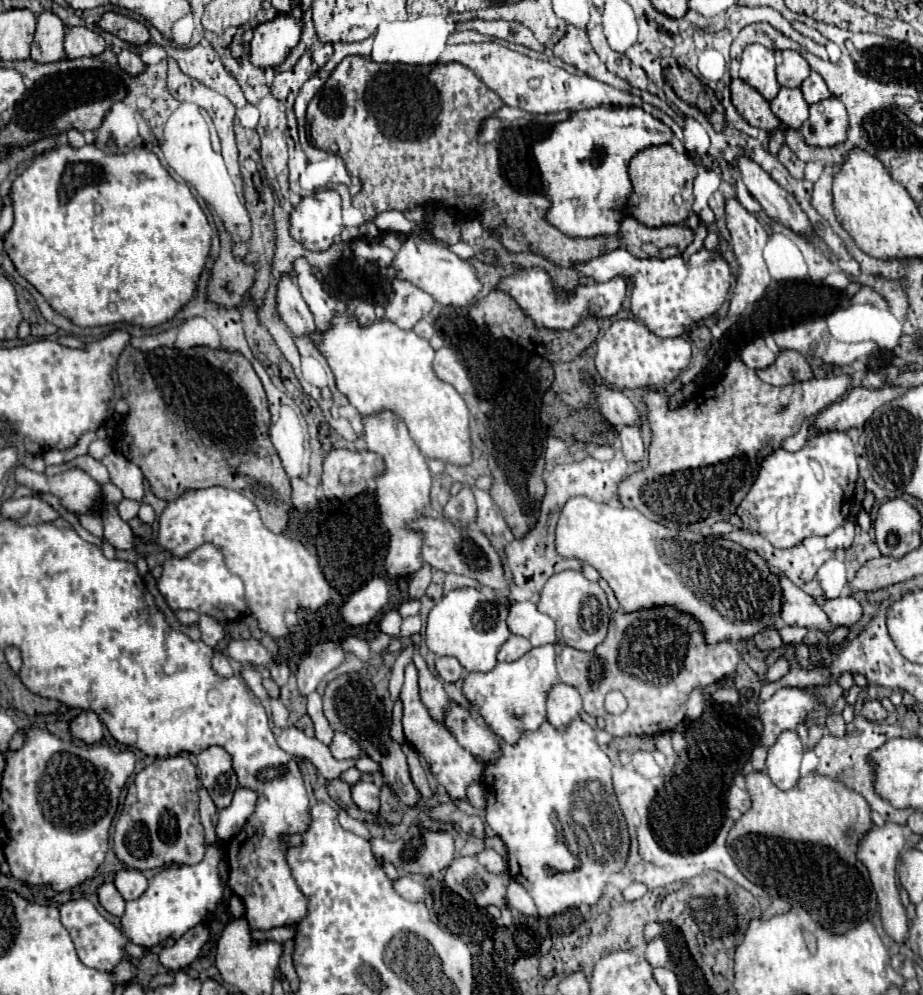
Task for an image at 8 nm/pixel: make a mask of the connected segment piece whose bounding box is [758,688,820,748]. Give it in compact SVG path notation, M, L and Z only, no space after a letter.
M776 690L774 696L762 702L758 708L758 718L764 724L764 730L760 734L760 746L770 748L784 730L796 730L804 722L806 714L816 710L818 706L818 700L802 690Z

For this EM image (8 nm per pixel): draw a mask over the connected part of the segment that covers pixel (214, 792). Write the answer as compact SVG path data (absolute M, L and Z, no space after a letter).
M210 746L198 754L200 782L210 792L218 810L232 802L232 794L238 788L238 780L232 768L232 758L220 746Z

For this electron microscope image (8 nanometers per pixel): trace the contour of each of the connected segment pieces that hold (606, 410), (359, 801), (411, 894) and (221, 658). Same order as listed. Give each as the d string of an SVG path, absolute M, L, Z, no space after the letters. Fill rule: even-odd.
M594 386L594 394L596 394L596 400L598 400L600 412L616 428L636 426L640 422L638 408L620 390L614 390L614 388L608 390L608 388Z
M358 782L352 788L352 800L354 800L354 804L360 810L370 812L370 814L378 814L378 808L380 808L378 794L380 794L380 788L376 784L372 784L372 782Z
M402 876L400 880L394 882L394 888L402 898L406 898L410 902L424 902L426 890L424 890L422 882L416 882L416 880L408 878L408 876Z
M216 652L216 654L214 654L214 658L212 658L212 670L214 670L218 676L222 676L222 678L228 678L228 676L234 674L232 668L230 668L230 664L228 664L228 658L226 658L222 652Z

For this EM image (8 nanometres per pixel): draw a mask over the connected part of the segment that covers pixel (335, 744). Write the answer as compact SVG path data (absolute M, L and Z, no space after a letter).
M336 732L334 740L330 744L332 756L336 760L346 760L346 758L356 758L361 753L360 746L356 744L356 740L352 740L350 736L344 736L344 732Z

